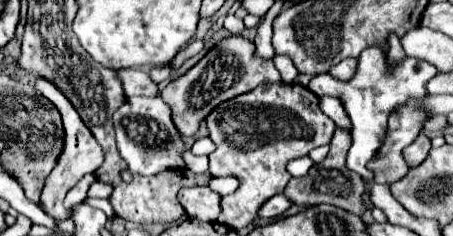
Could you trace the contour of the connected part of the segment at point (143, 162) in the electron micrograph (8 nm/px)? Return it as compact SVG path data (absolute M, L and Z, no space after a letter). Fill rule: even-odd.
M128 98L116 112L114 112L114 128L116 128L116 142L122 158L126 160L132 172L154 176L164 170L184 168L182 154L188 150L186 140L174 128L172 110L160 98Z

